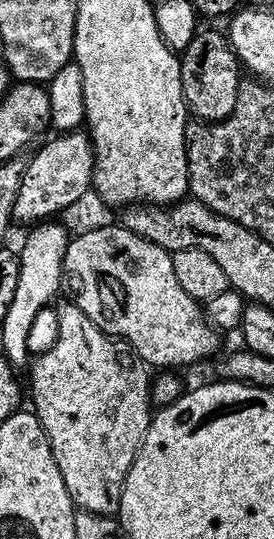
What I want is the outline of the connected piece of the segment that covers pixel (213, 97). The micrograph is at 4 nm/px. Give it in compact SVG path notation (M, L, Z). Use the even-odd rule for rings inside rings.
M202 27L191 38L191 42L187 42L187 46L179 53L179 59L181 61L181 85L183 86L186 109L192 115L194 112L197 115L194 117L201 122L220 122L227 119L231 110L235 108L237 91L243 83L243 72L239 67L239 60L237 64L237 56L233 53L228 38L213 28Z

